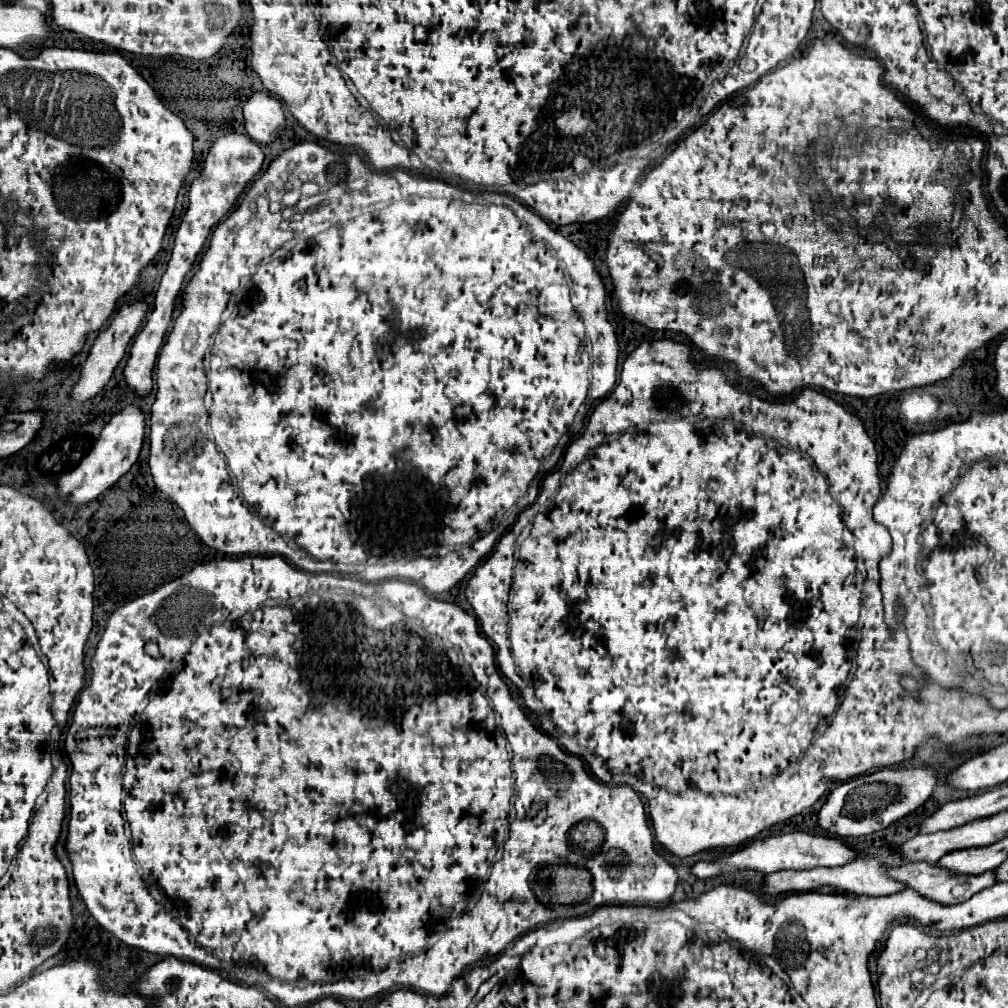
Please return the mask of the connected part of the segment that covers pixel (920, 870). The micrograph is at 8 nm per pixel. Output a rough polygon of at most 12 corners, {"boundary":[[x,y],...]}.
{"boundary":[[908,862],[890,868],[926,898],[942,904],[964,902],[996,884],[994,870],[956,878],[938,864]]}

